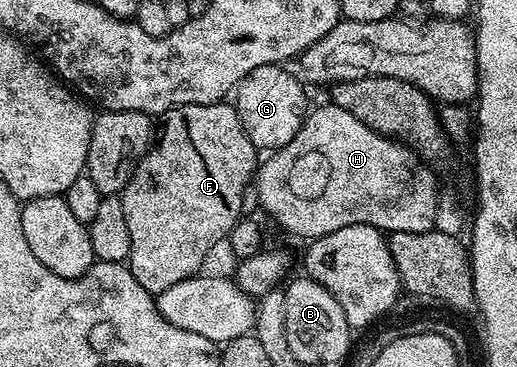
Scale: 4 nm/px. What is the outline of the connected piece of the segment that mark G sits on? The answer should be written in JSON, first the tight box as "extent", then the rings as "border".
{"extent":[234,64,308,151],"border":[[[281,64],[259,66],[244,78],[234,93],[234,106],[243,131],[257,150],[273,151],[288,144],[304,122],[308,112],[303,82]]]}

